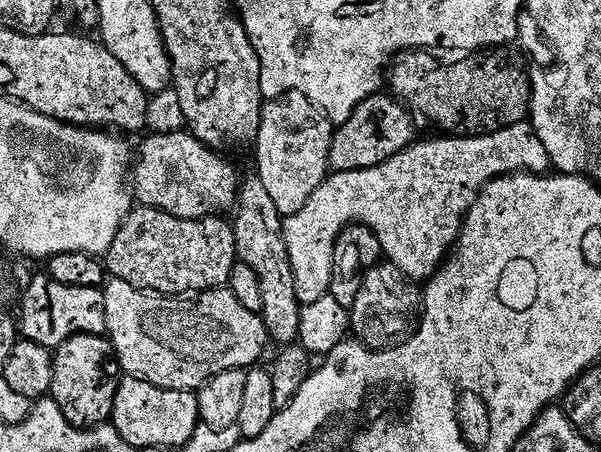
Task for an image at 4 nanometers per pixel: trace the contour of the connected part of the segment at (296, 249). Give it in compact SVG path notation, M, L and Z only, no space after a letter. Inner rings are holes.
M528 121L502 131L487 133L481 137L437 136L437 141L413 143L394 155L386 163L375 165L362 171L332 173L310 195L306 207L294 215L284 218L284 239L293 271L294 291L301 306L317 302L329 296L332 287L332 253L336 250L336 241L347 225L365 225L374 231L380 244L381 254L417 283L427 282L443 266L451 248L460 236L460 226L470 207L480 192L495 177L514 173L547 174L553 168L542 139L532 129Z

